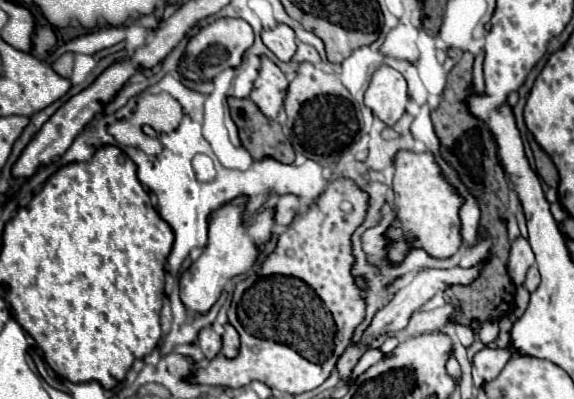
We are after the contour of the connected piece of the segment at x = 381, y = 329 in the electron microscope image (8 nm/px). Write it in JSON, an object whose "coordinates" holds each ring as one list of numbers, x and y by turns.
{"coordinates":[[479,261,479,263,475,263,473,267,467,267,467,269,465,269,465,267,453,267,453,269,423,269,423,271,415,273,415,277,413,277,403,289,399,289,399,291,395,293,393,301,375,315,371,327,369,327,367,333,365,333,365,343,371,341,371,339,375,339,377,335,383,335,383,333,389,333,389,331,399,331,399,329,407,327,411,313,417,311,423,303,427,303,437,291,443,291,443,289,449,287,449,285,471,285,471,283,481,275,483,265,485,265,485,261]]}

